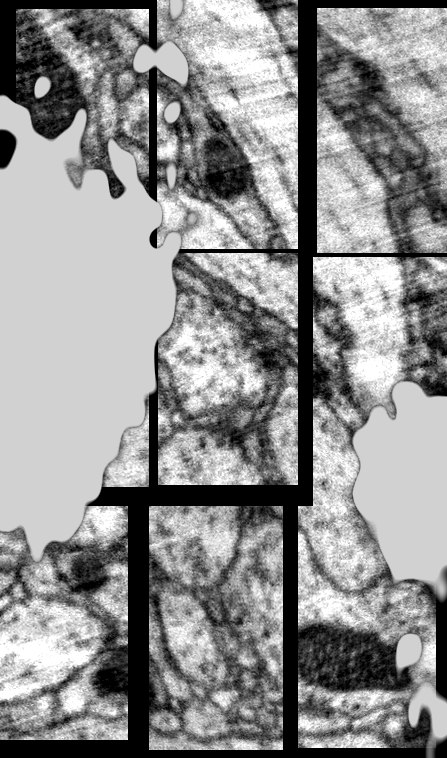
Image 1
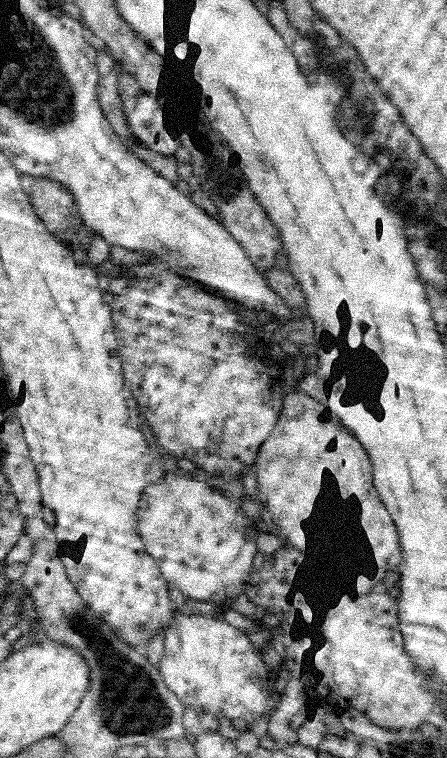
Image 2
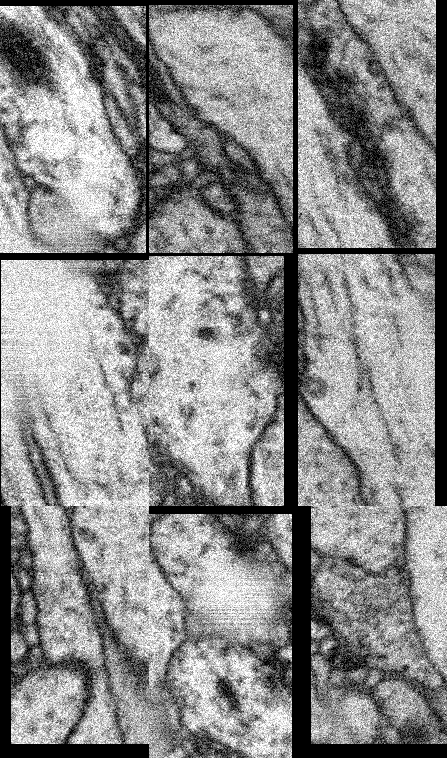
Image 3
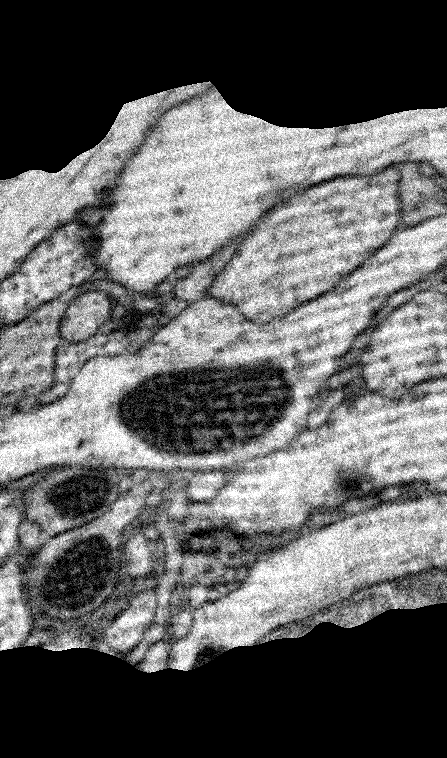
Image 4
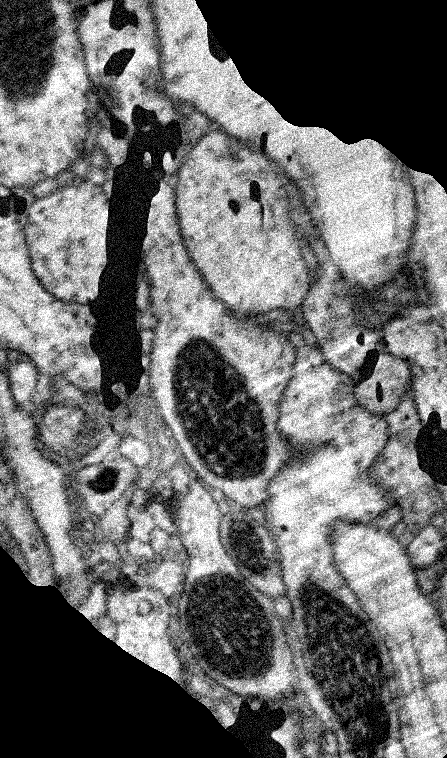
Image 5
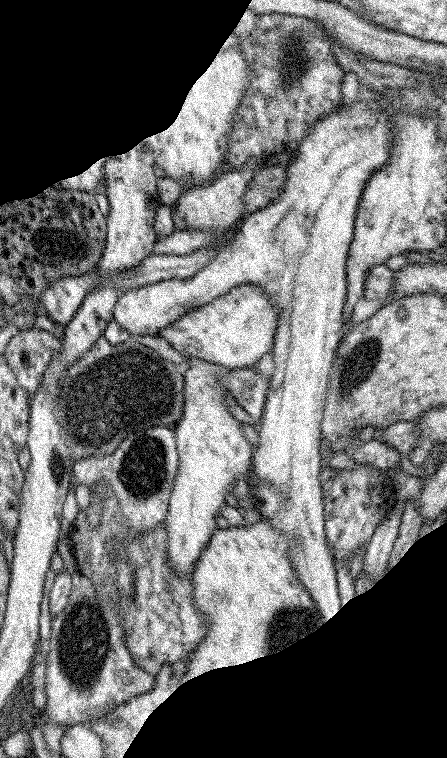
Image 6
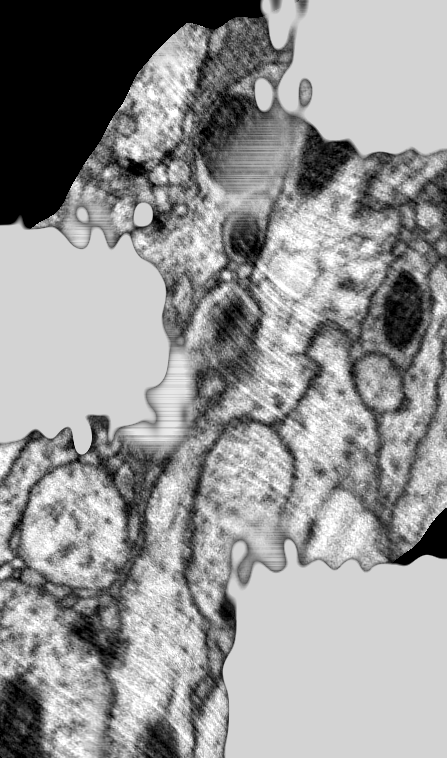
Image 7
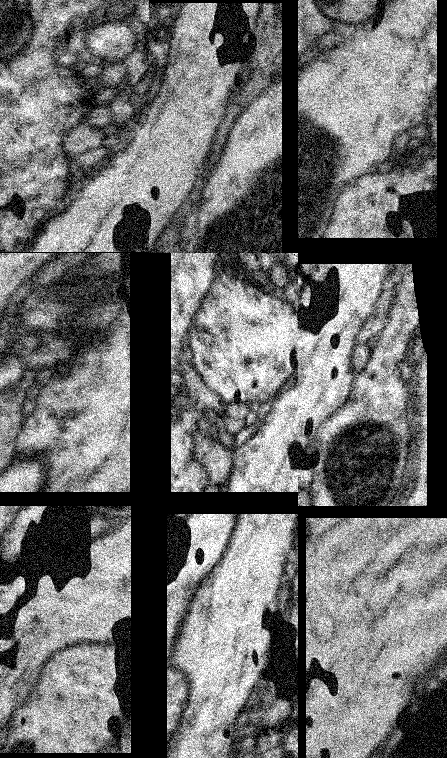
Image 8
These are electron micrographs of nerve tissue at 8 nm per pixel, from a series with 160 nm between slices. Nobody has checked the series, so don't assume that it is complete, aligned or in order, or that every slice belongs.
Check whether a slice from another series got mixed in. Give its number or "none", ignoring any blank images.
6

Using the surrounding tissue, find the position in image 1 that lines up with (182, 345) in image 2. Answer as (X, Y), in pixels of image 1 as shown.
(196, 324)

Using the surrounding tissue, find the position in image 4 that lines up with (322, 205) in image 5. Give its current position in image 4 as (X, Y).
(240, 188)

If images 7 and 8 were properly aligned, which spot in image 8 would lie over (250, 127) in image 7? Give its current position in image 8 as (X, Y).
(371, 436)

